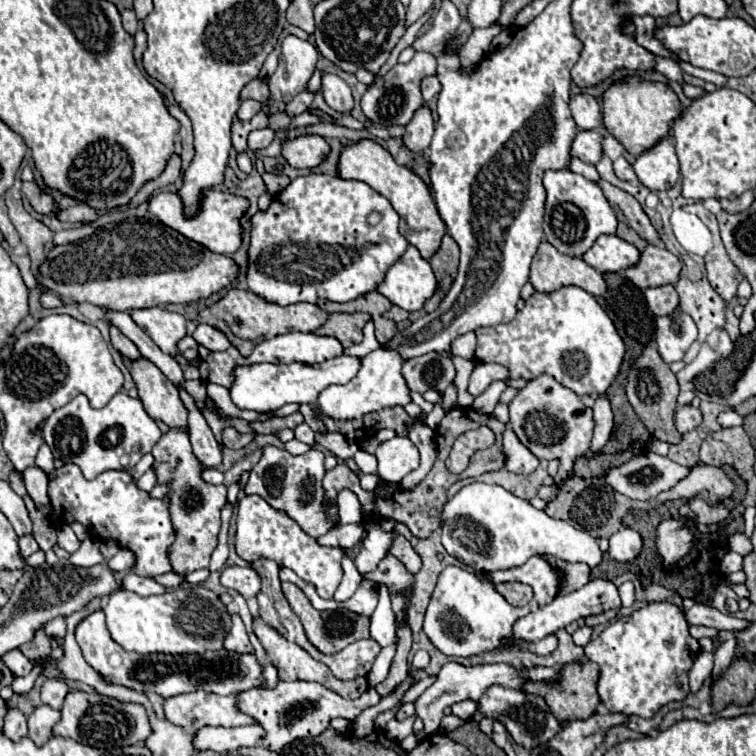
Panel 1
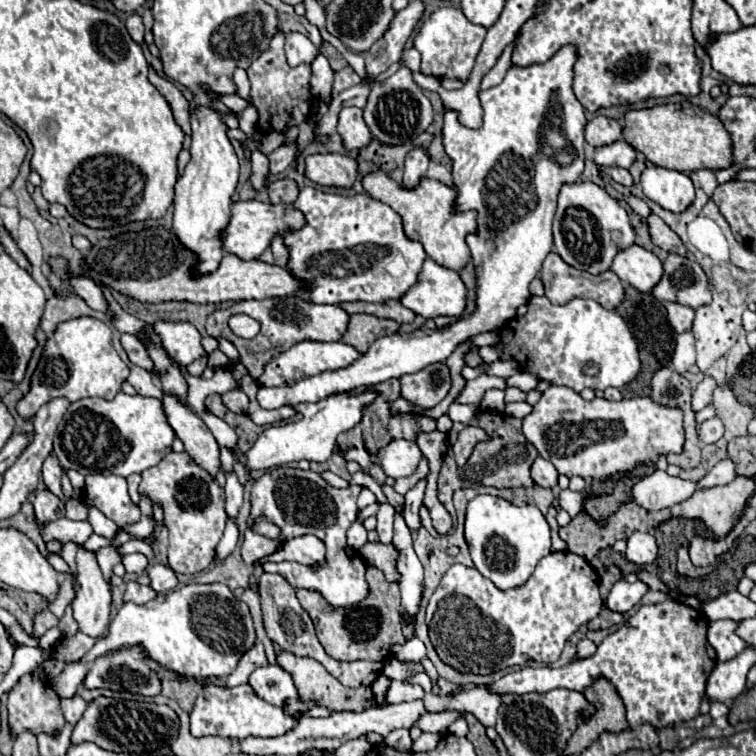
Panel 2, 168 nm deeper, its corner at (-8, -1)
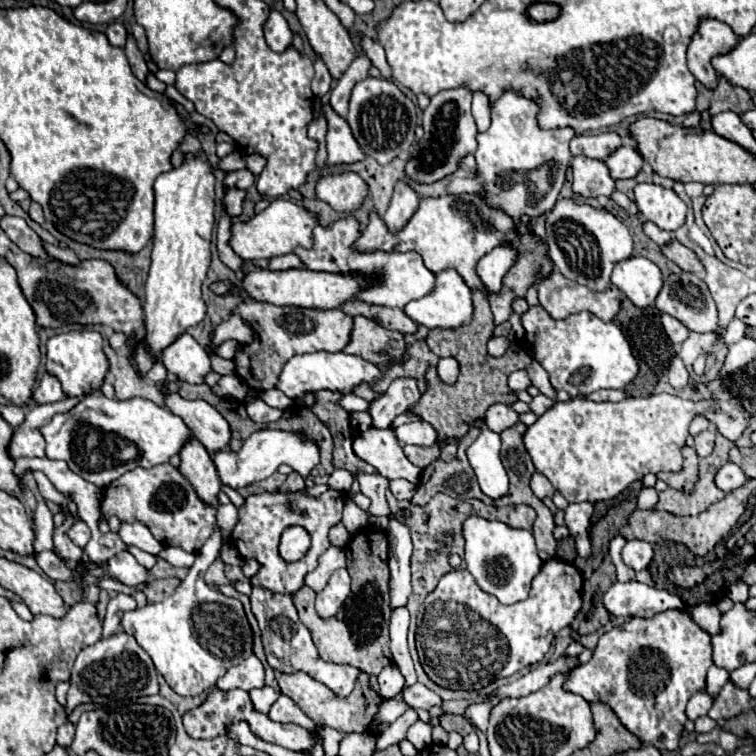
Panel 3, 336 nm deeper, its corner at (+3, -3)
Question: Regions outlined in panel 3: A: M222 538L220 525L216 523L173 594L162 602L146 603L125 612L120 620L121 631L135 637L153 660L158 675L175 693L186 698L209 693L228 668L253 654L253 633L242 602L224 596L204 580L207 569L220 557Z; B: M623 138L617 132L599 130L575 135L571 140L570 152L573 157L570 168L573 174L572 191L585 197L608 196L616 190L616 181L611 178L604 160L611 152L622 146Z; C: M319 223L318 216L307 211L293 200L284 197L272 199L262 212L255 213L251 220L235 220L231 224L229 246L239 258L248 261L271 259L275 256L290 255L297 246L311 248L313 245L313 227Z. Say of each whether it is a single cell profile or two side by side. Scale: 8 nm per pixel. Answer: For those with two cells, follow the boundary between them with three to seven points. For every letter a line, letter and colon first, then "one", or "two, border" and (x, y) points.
A: one
B: two, border (573, 158), (576, 155), (582, 154), (603, 161)
C: one

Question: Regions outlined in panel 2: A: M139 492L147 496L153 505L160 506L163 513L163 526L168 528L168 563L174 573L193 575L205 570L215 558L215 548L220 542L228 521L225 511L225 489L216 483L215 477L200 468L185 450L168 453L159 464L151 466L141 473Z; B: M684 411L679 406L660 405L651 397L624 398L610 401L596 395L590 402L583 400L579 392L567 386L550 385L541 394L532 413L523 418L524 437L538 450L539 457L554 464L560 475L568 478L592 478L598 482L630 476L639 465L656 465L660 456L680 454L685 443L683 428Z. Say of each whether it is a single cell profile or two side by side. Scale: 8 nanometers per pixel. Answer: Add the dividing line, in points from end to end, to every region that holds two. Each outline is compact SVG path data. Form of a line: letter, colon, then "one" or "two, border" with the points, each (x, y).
A: one
B: one

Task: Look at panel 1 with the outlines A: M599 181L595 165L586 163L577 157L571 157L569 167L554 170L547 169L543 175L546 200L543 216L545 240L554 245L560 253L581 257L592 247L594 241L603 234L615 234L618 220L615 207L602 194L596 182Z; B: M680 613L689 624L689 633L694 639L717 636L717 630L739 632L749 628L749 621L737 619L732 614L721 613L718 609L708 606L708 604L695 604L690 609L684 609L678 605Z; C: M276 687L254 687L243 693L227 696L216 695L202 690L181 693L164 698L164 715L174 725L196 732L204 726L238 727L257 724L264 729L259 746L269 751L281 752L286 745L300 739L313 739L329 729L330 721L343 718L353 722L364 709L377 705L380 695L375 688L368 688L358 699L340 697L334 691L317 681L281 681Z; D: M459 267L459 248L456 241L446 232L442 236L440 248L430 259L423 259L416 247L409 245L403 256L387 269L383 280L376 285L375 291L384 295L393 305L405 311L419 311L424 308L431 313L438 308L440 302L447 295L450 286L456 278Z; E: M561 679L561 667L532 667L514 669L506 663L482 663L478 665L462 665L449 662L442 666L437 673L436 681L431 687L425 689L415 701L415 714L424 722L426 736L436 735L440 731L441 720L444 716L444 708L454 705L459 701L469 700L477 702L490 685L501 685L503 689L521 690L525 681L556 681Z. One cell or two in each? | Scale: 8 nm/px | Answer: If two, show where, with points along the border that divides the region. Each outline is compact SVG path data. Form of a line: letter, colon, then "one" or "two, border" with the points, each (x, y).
A: two, border (566, 168), (583, 174), (595, 182)
B: two, border (689, 626), (699, 624), (717, 629)
C: two, border (237, 694), (235, 705), (254, 723)
D: two, border (428, 260), (437, 286), (423, 303), (423, 307)
E: one

